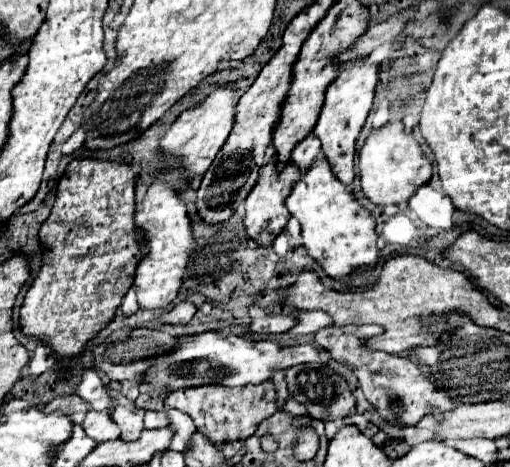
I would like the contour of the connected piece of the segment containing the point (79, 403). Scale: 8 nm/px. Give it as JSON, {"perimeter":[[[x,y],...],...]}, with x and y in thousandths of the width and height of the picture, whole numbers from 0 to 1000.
{"perimeter":[[[143,844],[143,848],[108,852],[108,857],[100,857],[96,865],[80,869],[80,878],[84,878],[84,882],[112,882],[112,878],[116,878],[116,882],[127,882],[143,904],[163,908],[163,895],[167,895],[171,878],[178,878],[178,874],[175,874],[171,861],[163,861],[151,844]]]}

